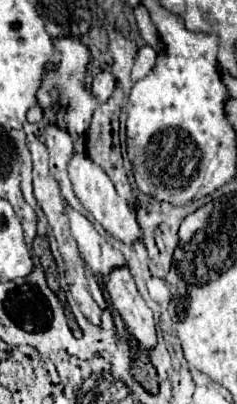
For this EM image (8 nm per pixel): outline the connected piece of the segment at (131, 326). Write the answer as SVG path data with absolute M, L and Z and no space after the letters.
M119 267L109 273L105 289L109 293L111 305L123 317L129 333L139 341L141 347L147 351L157 345L157 331L155 331L155 317L153 311L147 307L143 297L139 295L135 281L127 267Z

